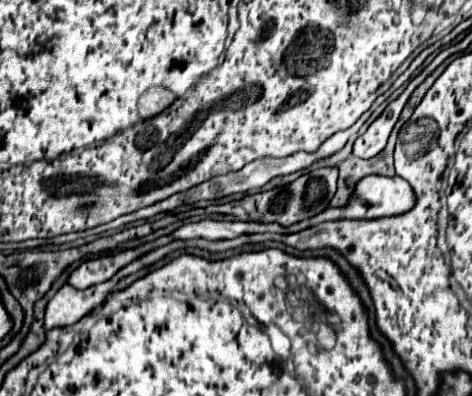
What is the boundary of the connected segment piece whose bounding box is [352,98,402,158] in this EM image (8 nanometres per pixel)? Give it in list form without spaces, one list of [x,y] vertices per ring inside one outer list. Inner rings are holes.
[[[402,98],[390,102],[386,110],[368,126],[368,130],[356,138],[352,154],[358,158],[376,156],[376,152],[380,152],[386,146],[386,140],[400,116],[400,110],[402,110]]]

